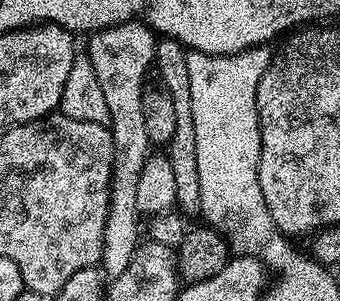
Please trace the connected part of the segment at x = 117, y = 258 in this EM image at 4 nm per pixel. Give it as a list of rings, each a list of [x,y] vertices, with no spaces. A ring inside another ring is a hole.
[[[123,22],[117,26],[111,26],[105,30],[97,30],[87,39],[86,53],[92,65],[94,73],[98,76],[99,87],[102,88],[106,105],[109,109],[109,122],[107,127],[112,131],[114,140],[114,164],[112,165],[112,183],[110,184],[110,200],[108,201],[108,215],[106,216],[106,228],[102,240],[102,252],[99,265],[103,273],[109,279],[122,276],[130,264],[130,260],[136,255],[136,248],[142,241],[142,215],[138,208],[138,180],[146,160],[153,149],[149,134],[146,133],[146,119],[142,112],[142,96],[144,88],[149,81],[148,70],[153,69],[156,60],[156,44],[158,35],[155,30],[142,22]]]

